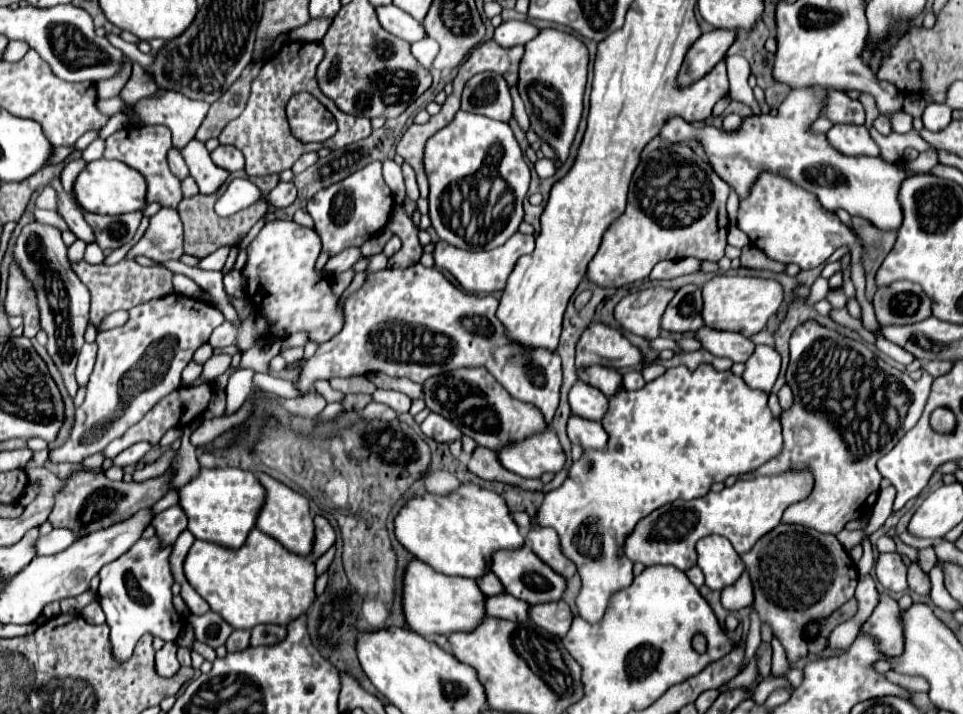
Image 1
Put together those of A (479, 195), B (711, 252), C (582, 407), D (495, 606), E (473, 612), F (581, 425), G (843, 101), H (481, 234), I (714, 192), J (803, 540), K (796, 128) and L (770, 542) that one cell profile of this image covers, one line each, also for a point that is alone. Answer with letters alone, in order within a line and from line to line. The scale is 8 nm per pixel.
A H
B I
C
D
E
F
G
J L
K

